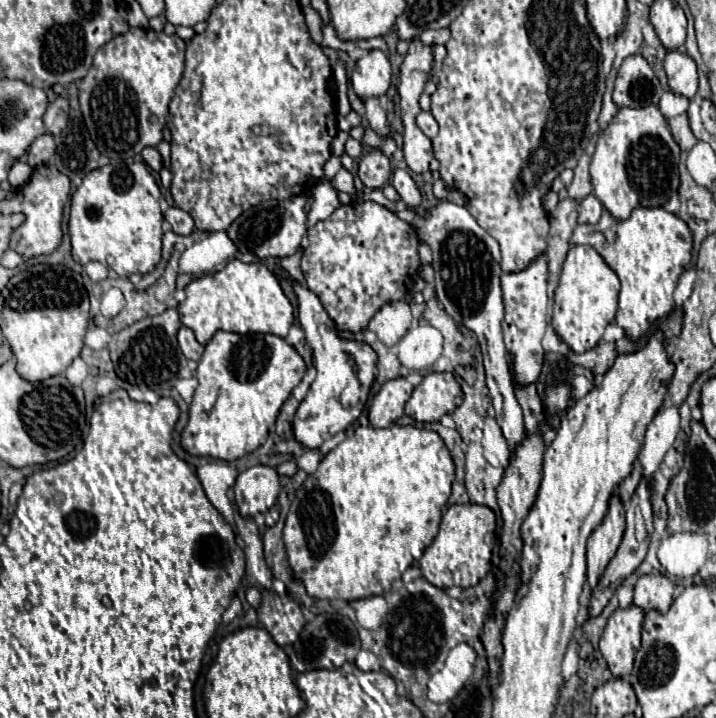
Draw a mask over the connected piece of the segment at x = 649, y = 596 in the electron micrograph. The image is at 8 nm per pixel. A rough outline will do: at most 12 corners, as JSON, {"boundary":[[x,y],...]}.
{"boundary":[[644,574],[634,584],[634,604],[666,612],[676,584],[664,574]]}

